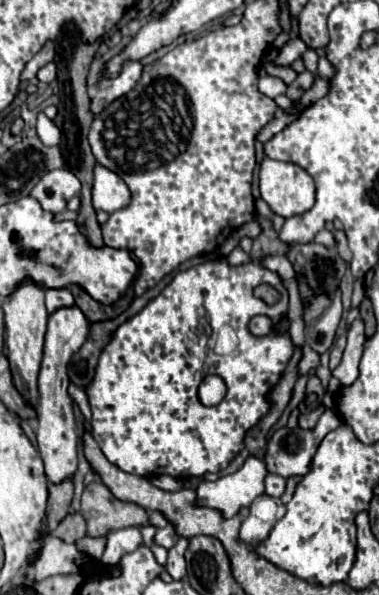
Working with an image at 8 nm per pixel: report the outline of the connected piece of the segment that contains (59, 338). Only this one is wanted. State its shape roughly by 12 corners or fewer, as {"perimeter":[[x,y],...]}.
{"perimeter":[[78,305],[50,315],[38,451],[54,485],[78,469],[66,365],[88,337]]}

